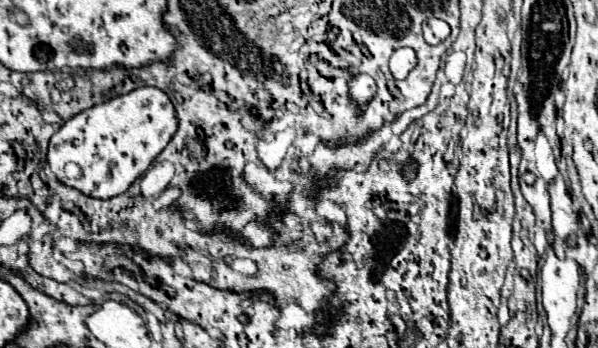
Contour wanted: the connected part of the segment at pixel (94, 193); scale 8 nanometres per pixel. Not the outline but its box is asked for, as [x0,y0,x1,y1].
[46,86,178,200]

